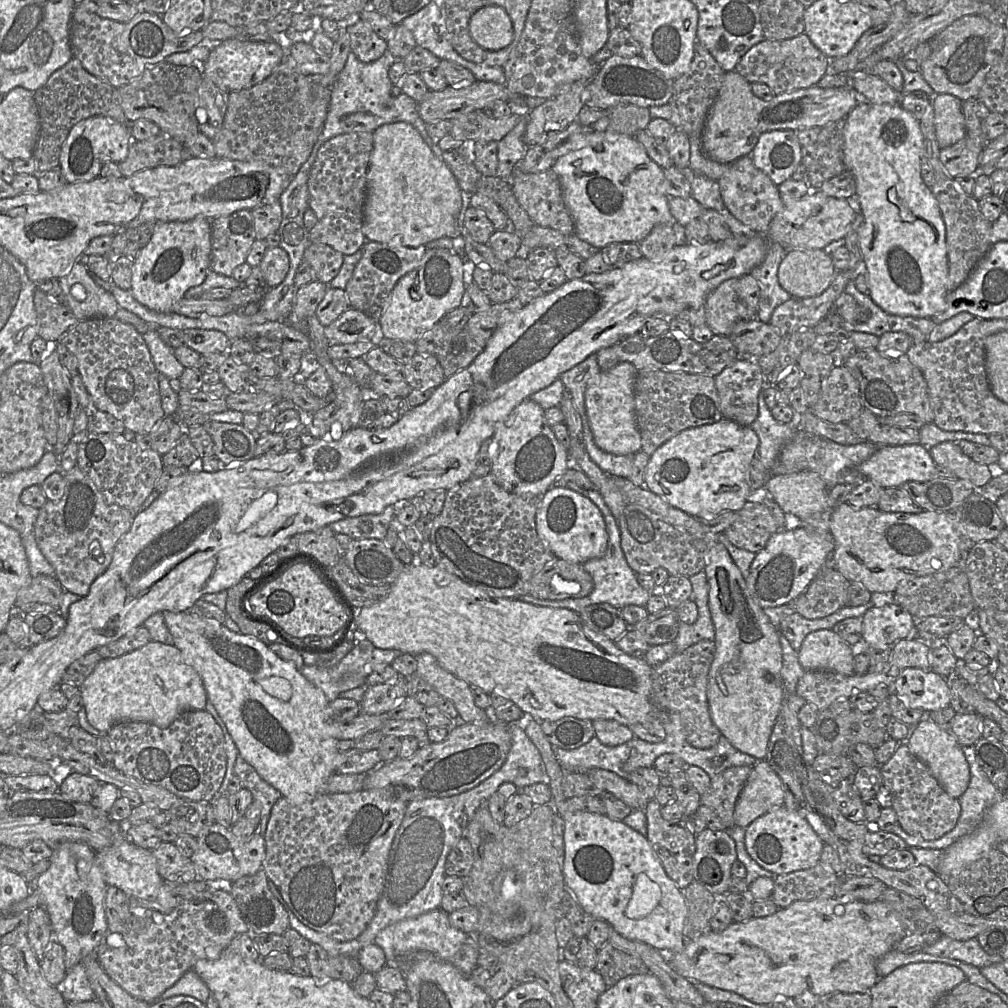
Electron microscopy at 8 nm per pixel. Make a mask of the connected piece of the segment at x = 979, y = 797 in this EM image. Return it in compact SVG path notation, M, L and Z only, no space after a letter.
M961 746L962 750L964 752L964 755L967 759L967 762L969 764L970 769L970 781L969 786L967 790L961 795L959 798L960 805L961 805L961 813L959 816L959 819L957 821L957 824L955 827L946 833L944 836L942 836L939 839L936 840L924 840L921 837L916 837L908 834L901 826L897 823L892 828L892 833L896 834L897 836L901 837L907 844L907 846L910 847L920 847L920 848L928 848L928 849L939 849L939 850L945 850L950 845L955 843L958 839L961 837L969 834L972 832L975 828L979 826L979 824L982 822L982 820L985 817L986 810L995 802L997 802L1003 795L1003 791L999 790L986 776L986 774L983 772L981 767L979 766L977 759L976 759L976 753L975 753L975 747L974 746Z

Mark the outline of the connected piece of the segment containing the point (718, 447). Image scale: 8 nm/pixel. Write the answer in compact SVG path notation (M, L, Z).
M723 417L718 422L682 430L663 443L650 456L644 477L644 487L661 496L671 506L697 519L712 519L726 512L737 512L752 492L747 483L747 471L759 446L759 438L750 426L740 426Z

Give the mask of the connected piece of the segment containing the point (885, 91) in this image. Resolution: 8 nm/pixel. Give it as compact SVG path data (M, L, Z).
M855 71L851 87L873 104L901 104L901 92L895 91L877 75Z

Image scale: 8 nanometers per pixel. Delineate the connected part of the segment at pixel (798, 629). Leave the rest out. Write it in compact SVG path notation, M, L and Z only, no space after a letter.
M872 595L872 600L860 606L844 606L835 613L818 619L807 619L798 613L786 615L779 626L779 631L788 639L791 646L798 652L805 637L817 630L832 629L833 626L847 618L859 618L874 604L883 598Z

